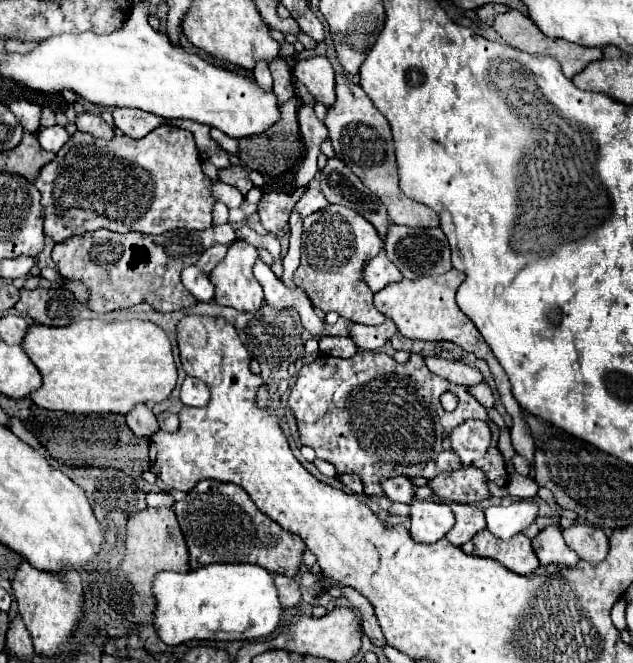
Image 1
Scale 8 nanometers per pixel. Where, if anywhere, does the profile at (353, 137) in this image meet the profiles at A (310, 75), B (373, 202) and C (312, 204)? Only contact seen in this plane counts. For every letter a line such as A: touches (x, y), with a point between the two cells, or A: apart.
A: touches (334, 92)
B: touches (365, 186)
C: apart

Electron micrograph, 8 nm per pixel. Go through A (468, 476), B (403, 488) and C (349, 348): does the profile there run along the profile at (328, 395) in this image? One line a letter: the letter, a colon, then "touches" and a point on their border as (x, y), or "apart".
A: touches (445, 471)
B: touches (391, 477)
C: touches (337, 356)

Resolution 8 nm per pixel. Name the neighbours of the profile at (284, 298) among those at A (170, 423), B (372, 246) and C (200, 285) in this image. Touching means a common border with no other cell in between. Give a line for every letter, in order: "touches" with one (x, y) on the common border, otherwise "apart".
A: apart
B: touches (307, 295)
C: apart

